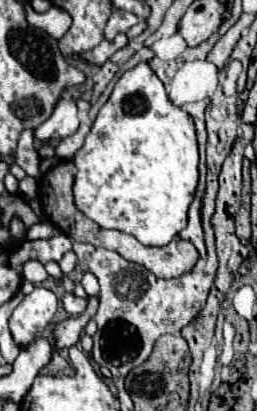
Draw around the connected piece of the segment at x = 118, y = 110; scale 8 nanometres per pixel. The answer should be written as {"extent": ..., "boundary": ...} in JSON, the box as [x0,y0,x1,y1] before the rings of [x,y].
{"extent":[73,62,199,246],"boundary":[[[141,62],[117,80],[109,100],[99,110],[83,148],[73,156],[73,164],[77,168],[73,184],[75,206],[101,228],[127,232],[143,246],[165,246],[187,226],[187,210],[199,178],[195,126],[187,112],[169,102],[163,82],[149,64]]]}

